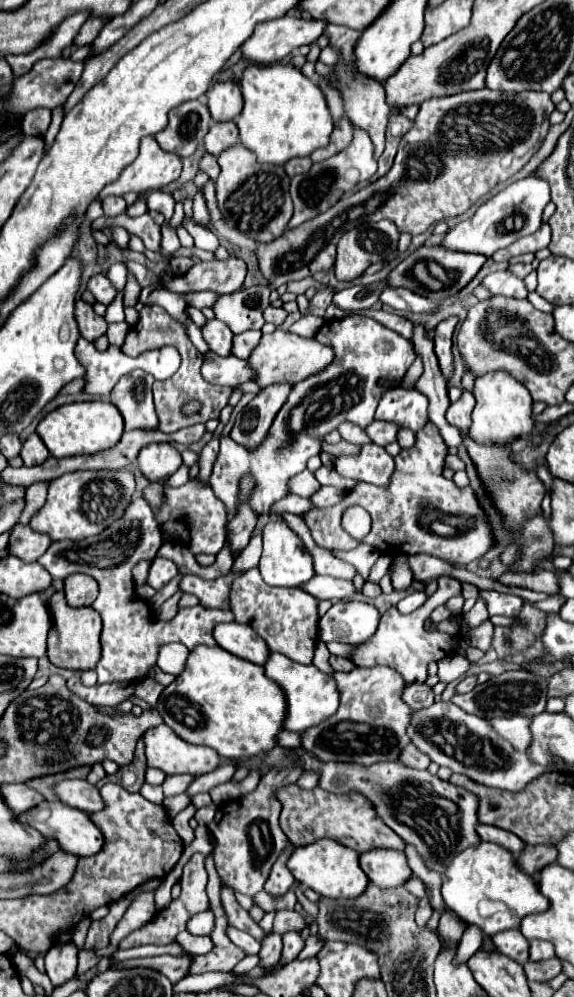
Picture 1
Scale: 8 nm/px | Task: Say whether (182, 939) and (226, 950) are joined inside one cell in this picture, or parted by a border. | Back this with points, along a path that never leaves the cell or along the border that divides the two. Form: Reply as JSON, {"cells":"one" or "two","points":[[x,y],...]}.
{"cells":"two","points":[[193,958],[200,955],[208,954],[210,952],[210,949],[212,949],[212,940],[210,939],[210,936]]}

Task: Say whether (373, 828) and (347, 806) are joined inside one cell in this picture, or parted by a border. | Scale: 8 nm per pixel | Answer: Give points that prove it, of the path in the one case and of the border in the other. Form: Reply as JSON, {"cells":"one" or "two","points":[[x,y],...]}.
{"cells":"one","points":[[356,817]]}

